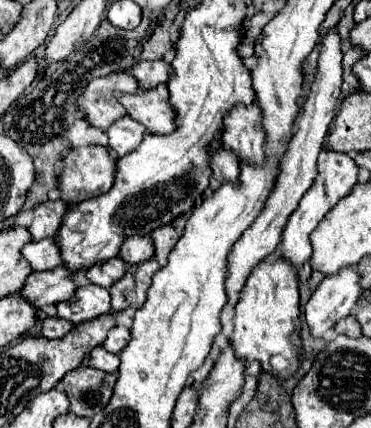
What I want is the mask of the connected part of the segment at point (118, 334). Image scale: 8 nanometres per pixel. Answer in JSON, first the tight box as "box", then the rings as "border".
{"box":[103,326,131,354],"border":[[[115,326],[115,328],[109,330],[109,336],[107,336],[107,340],[103,342],[103,348],[107,348],[107,350],[113,352],[113,354],[119,354],[119,352],[125,348],[125,344],[129,342],[129,338],[131,338],[129,328],[125,328],[125,326]]]}

